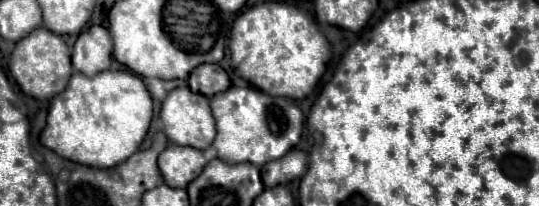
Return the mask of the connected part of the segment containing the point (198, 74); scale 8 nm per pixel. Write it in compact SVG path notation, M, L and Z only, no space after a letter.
M204 63L190 74L188 86L191 91L198 91L206 97L212 97L230 87L230 77L220 65Z

